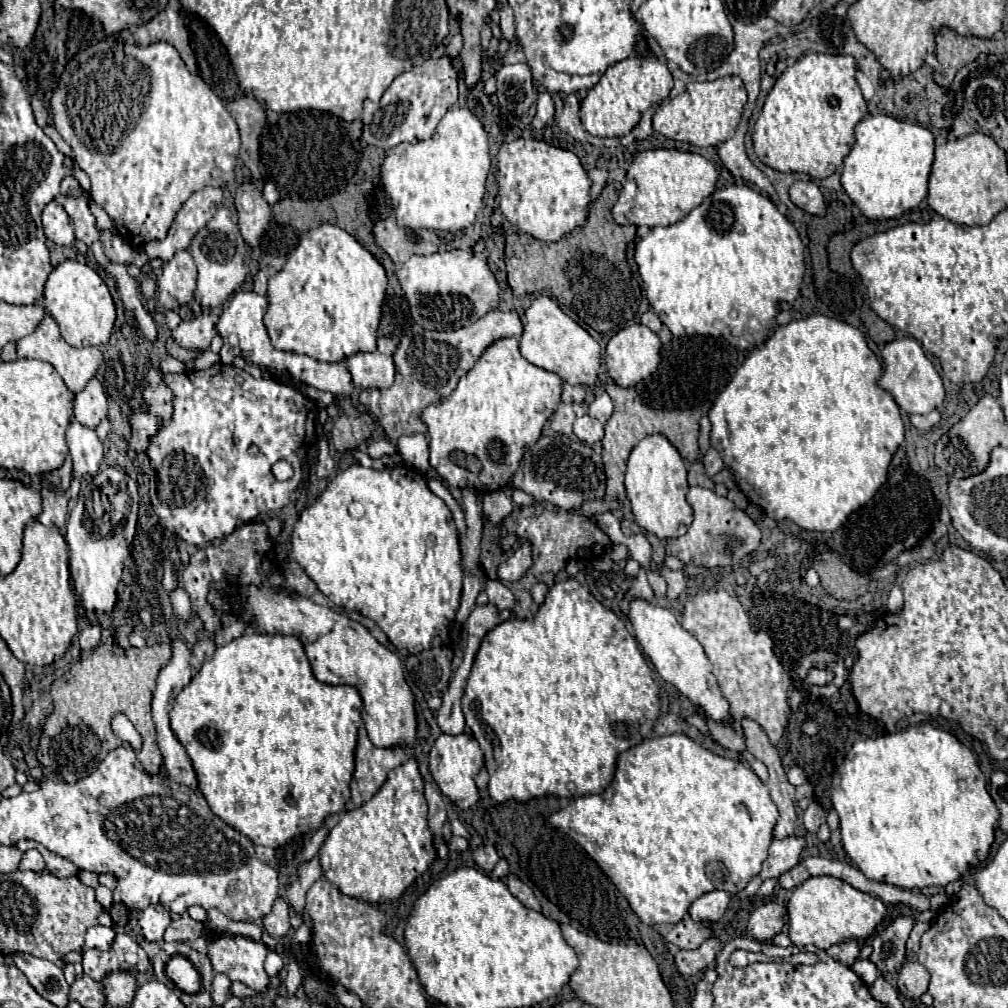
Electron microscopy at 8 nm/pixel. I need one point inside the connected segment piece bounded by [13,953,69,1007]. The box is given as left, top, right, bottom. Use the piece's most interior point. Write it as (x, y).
(46, 978)

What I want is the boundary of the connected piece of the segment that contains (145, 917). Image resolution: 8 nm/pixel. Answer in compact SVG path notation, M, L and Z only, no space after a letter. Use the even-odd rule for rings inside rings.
M151 905L139 915L139 927L147 941L161 941L169 923L171 923L169 911L161 905Z

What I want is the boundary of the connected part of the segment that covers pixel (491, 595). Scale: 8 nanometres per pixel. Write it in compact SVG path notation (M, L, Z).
M485 579L485 592L488 595L489 602L500 610L511 610L515 605L513 593L499 580Z

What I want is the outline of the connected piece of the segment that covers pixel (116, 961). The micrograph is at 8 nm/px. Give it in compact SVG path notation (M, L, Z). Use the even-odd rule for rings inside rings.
M119 933L115 937L109 951L89 949L83 955L83 971L95 981L101 981L105 975L113 971L145 973L149 965L151 963L147 953L125 933Z

